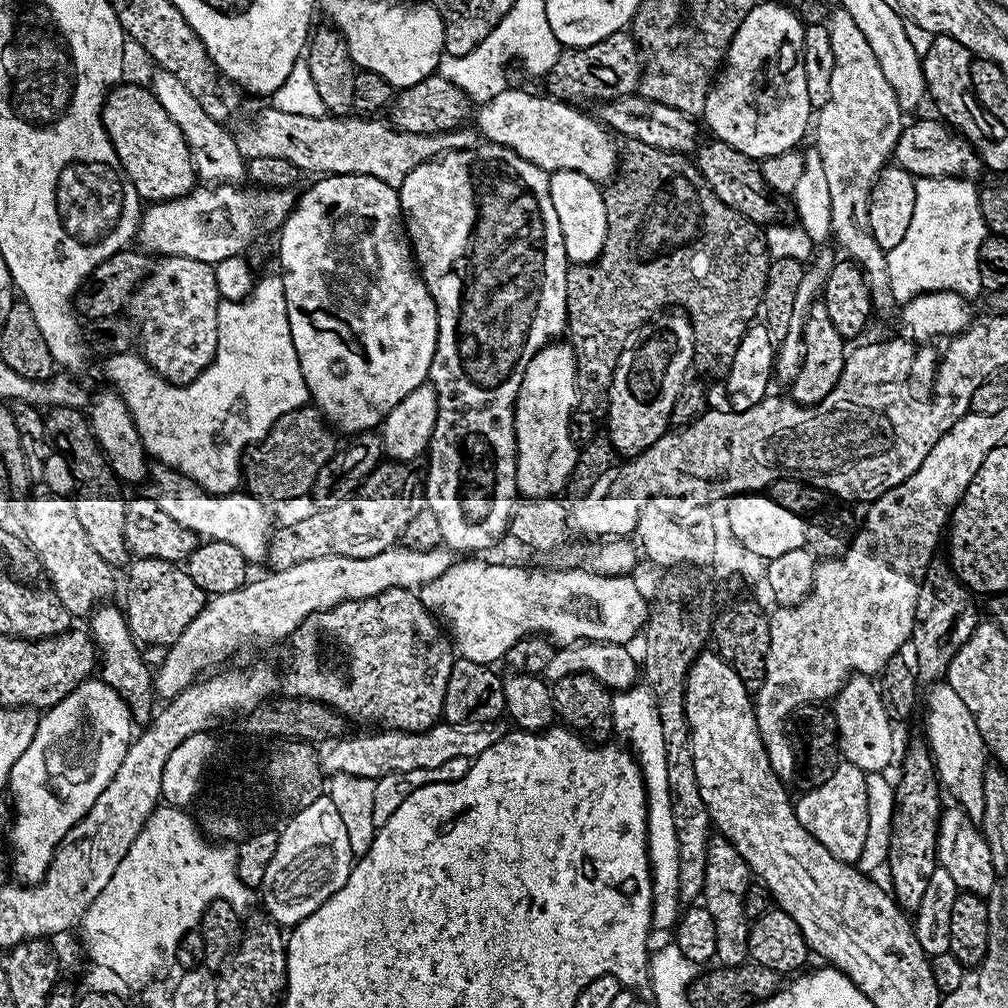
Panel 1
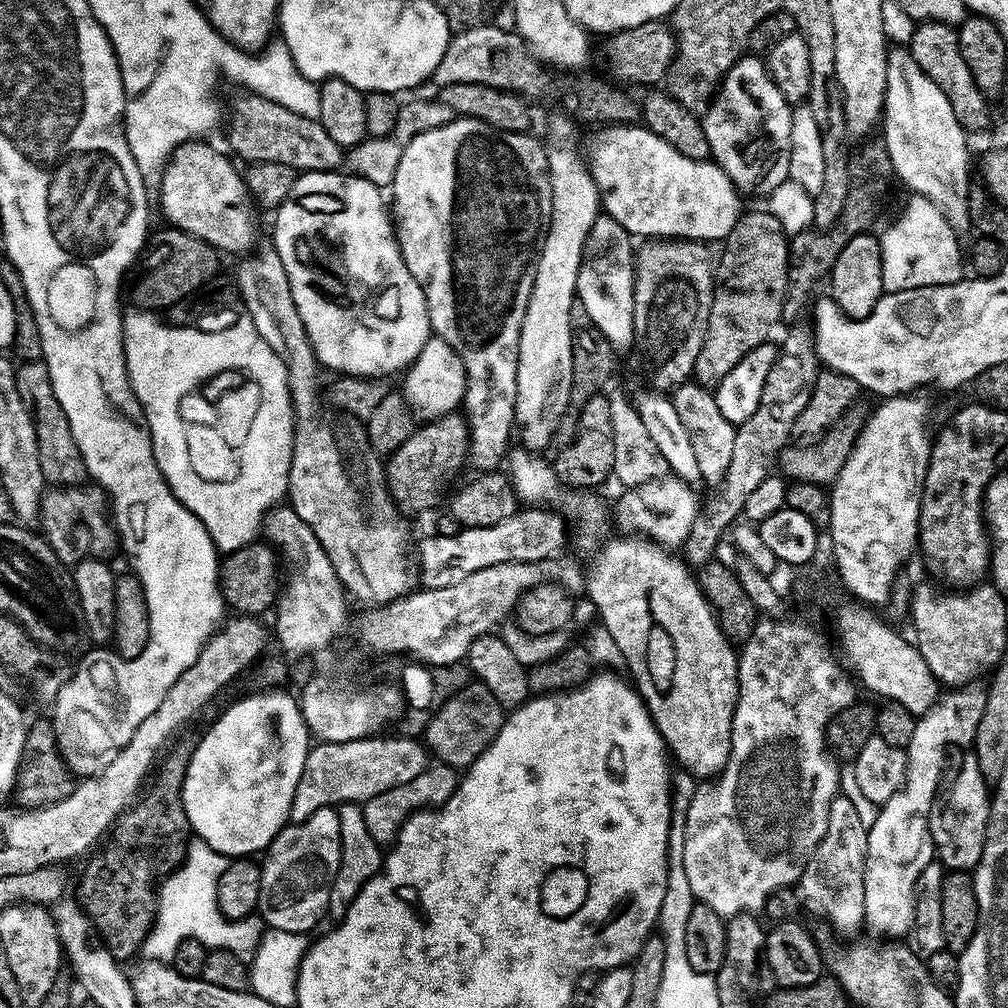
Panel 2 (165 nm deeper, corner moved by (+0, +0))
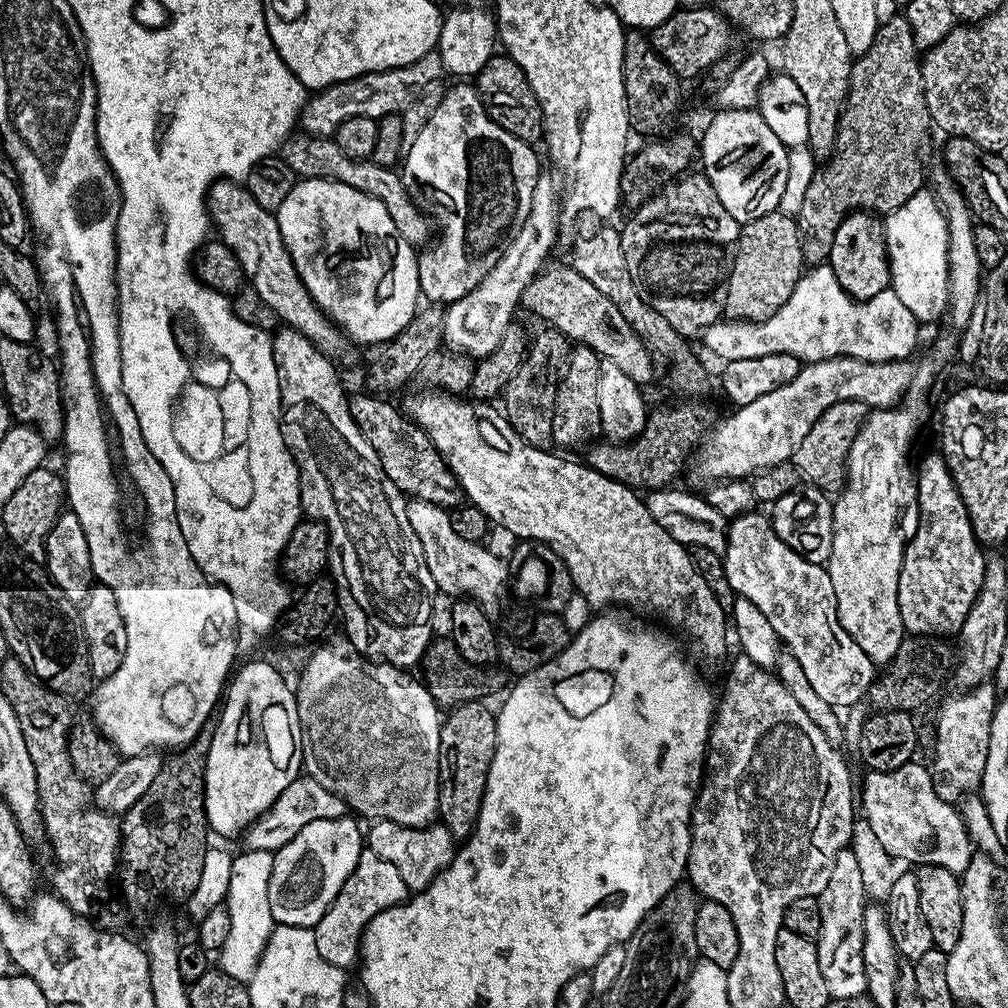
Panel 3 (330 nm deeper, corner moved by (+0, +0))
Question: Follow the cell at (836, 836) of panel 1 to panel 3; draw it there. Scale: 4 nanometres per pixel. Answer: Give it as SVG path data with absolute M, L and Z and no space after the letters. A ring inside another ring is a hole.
M851 847L842 849L838 858L834 858L834 870L830 870L830 882L826 882L826 890L820 892L818 899L822 910L822 930L815 941L818 966L822 970L822 978L826 978L828 995L834 1000L865 995L868 983L862 946L866 895L862 884L861 867L858 866Z

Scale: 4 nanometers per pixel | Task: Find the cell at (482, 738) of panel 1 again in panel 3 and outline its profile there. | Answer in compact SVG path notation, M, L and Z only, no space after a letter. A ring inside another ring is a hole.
M301 774L294 782L290 782L290 786L286 786L286 790L282 790L282 794L278 794L275 802L255 822L244 829L243 847L249 852L266 850L274 854L279 848L286 846L286 842L290 842L290 838L294 838L294 834L302 830L302 826L326 818L338 818L345 815L345 812L346 805L341 796L326 790L326 786L318 786L318 782L314 782L311 776Z

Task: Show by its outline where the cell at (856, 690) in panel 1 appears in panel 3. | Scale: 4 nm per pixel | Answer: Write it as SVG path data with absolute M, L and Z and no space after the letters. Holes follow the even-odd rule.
M913 762L898 766L898 770L865 771L863 773L865 775L864 790L861 796L860 793L858 796L859 801L861 798L864 802L863 819L868 820L875 837L882 842L889 855L904 860L905 865L933 864L951 872L963 874L972 861L974 844L969 839L968 829L960 812L944 801L947 799L938 791L933 773L927 767L925 768L919 762Z

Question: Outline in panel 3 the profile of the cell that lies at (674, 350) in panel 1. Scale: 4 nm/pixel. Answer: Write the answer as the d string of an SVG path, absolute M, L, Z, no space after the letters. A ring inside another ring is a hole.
M681 175L675 181L677 184L666 185L653 200L645 199L620 233L622 254L625 255L634 286L639 288L642 298L650 307L662 314L678 334L687 338L699 337L705 328L725 315L728 270L742 227L730 210L718 202L718 194L714 194L707 176L690 175Z

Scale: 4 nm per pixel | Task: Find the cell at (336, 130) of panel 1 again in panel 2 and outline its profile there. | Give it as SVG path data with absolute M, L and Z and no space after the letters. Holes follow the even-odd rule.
M443 99L412 100L401 103L398 110L398 122L394 122L394 130L382 138L363 140L358 146L347 149L346 168L353 176L361 176L369 180L375 188L384 190L394 182L394 174L398 174L398 162L402 162L402 150L418 138L418 134L426 134L426 130L434 130L438 126L446 126L454 118L452 107L444 103Z

